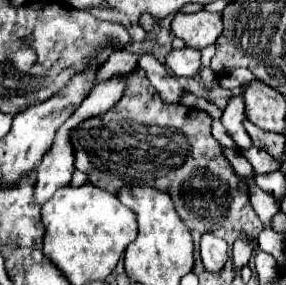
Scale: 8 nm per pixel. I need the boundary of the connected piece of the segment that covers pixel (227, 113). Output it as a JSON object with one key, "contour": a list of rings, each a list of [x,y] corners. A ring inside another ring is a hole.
{"contour":[[[242,96],[230,97],[230,101],[228,101],[226,109],[224,109],[224,115],[222,115],[222,125],[228,129],[228,133],[236,141],[238,149],[248,149],[252,145],[250,136],[243,126],[245,117],[245,106]]]}

